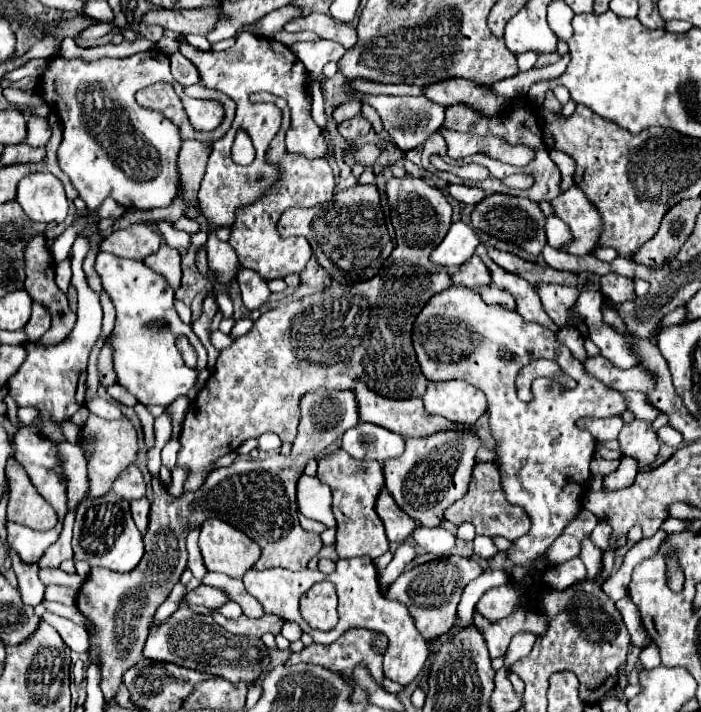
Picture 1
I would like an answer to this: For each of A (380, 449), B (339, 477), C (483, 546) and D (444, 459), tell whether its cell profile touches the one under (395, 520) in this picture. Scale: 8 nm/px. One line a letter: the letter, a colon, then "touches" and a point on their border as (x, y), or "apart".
A: apart
B: touches (379, 515)
C: apart
D: touches (399, 506)

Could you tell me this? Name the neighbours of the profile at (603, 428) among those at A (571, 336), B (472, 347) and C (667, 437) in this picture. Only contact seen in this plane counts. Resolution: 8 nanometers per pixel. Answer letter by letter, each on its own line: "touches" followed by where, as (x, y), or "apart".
A: apart
B: touches (593, 418)
C: apart

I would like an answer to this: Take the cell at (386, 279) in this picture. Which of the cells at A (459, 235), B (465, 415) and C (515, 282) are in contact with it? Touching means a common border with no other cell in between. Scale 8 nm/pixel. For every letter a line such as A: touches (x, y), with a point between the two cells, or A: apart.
A: touches (436, 246)
B: touches (425, 389)
C: apart

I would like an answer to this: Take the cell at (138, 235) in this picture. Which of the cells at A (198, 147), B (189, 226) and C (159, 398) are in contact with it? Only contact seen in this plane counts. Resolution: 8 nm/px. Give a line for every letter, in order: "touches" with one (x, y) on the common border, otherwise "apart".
A: touches (132, 224)
B: apart
C: touches (120, 256)

